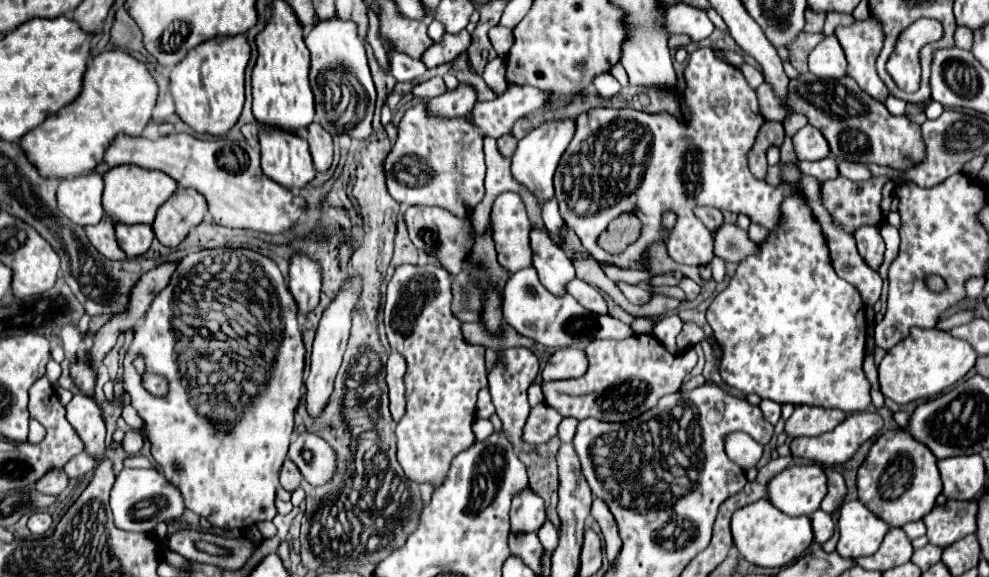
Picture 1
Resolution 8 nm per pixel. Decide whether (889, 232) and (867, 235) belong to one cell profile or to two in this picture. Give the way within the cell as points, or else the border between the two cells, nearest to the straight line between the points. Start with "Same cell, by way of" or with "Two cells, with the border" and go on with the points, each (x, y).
Two cells, with the border (879, 227), (880, 234), (883, 236), (885, 242), (884, 263), (882, 264), (882, 267), (879, 269), (879, 272)

